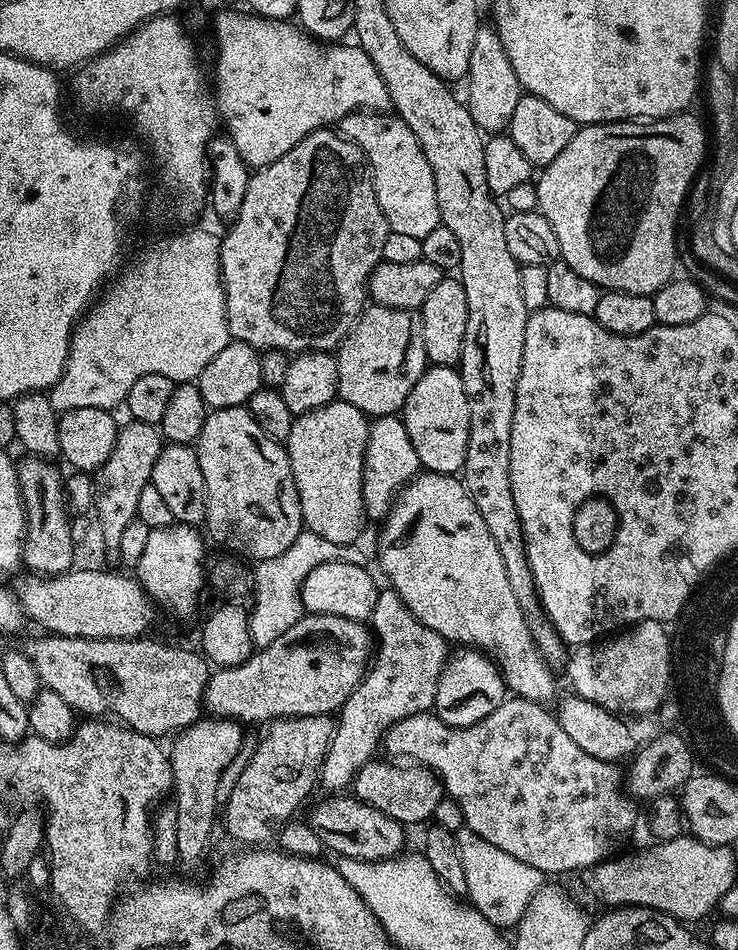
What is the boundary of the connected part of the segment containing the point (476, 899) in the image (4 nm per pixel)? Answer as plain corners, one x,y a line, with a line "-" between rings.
460,828
456,833
456,841
465,870
467,899
471,907
478,909
496,928
508,930
508,927
517,927
531,898
545,885
545,873
499,850
498,846
479,838
469,828

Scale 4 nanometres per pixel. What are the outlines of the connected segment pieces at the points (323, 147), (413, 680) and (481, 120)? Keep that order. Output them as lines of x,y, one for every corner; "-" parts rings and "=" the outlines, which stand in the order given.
328,126
306,134
306,138
302,138
289,152
282,154
282,158
278,158
273,164
268,164
264,168
255,169
249,175
242,206
227,228
228,233
223,233
220,241
220,280
224,284
229,337
232,340
241,340
243,344
248,344
261,353
299,354
309,350
326,352
339,349
340,343
348,337
366,307
368,280
372,276
373,270
382,262
382,246
389,234
387,218
383,216
383,212
379,208
378,198
375,196
375,186
372,184
363,150
354,141
348,140
339,131
=
391,586
377,591
370,631
374,637
374,655
360,685
339,709
340,725
337,728
335,725
331,733
328,753
320,767
318,784
328,794
343,793
351,785
360,767
373,759
375,752
372,751
381,747
390,725
407,716
427,712
435,705
440,675
448,663
449,641
419,620
=
482,26
477,30
474,50
470,50
470,66
466,77
468,109
476,125
488,134
507,129
508,119
514,114
514,106
518,106
522,95
518,74
514,74
514,66
508,57
501,33
495,27
492,28

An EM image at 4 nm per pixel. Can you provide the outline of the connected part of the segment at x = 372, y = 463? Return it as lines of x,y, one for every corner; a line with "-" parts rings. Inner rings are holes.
399,415
375,417
368,429
368,445
364,455
362,498
367,519
383,521
391,512
398,494
403,492
405,486
415,480
421,471
418,450
414,450
414,442
410,434
406,434
403,419

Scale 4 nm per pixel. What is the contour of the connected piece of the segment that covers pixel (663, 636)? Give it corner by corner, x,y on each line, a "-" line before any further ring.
642,620
611,638
575,645
566,660
566,673
568,672
568,680
572,683
571,691
617,714
633,712
636,716
644,716
647,712
654,711
663,702
664,695
668,692
668,683
671,685
674,680
672,640
669,629
667,632
664,628
667,627
659,620

